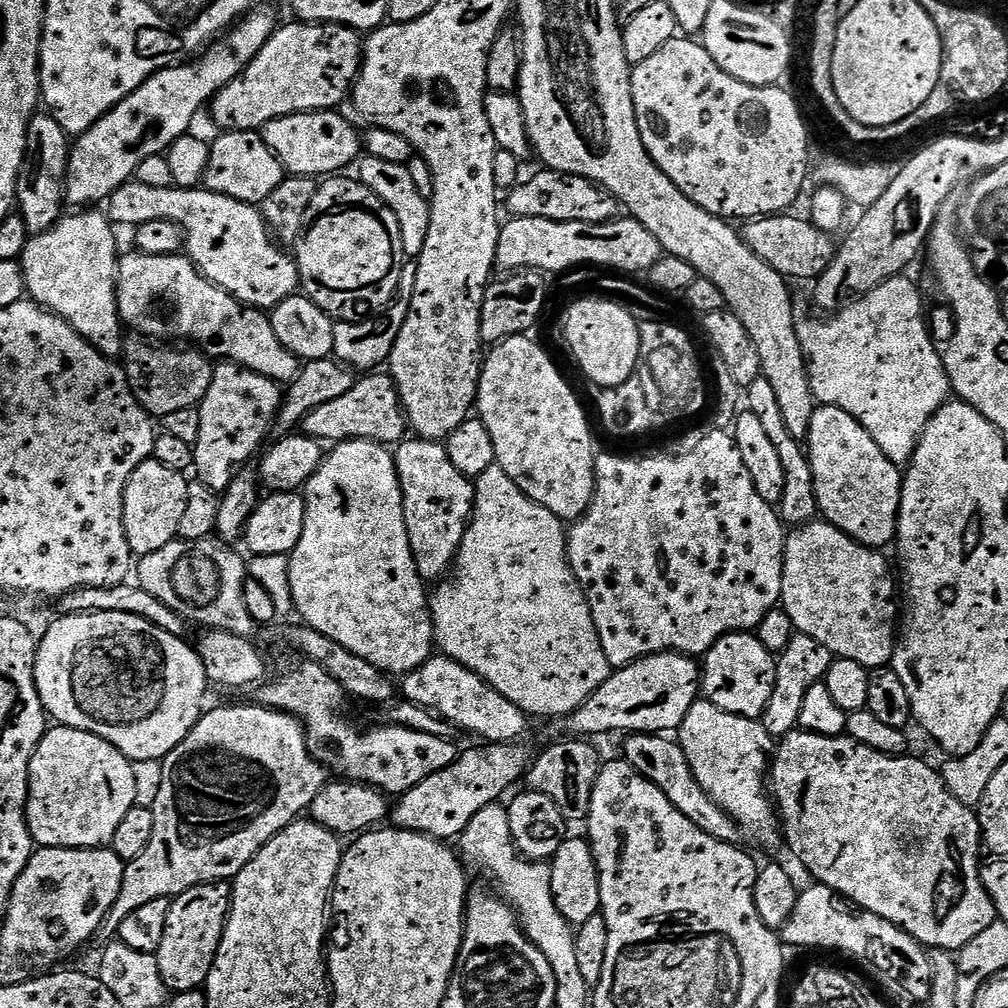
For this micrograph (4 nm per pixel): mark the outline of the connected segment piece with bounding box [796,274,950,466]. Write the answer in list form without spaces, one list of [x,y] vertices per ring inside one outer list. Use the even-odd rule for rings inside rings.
[[[901,274],[882,281],[877,288],[853,299],[847,306],[840,308],[831,318],[822,318],[826,320],[804,320],[804,318],[800,318],[796,321],[798,342],[804,351],[804,361],[808,364],[808,381],[817,405],[829,404],[832,407],[840,407],[842,410],[848,411],[869,432],[871,438],[874,438],[874,442],[878,444],[882,453],[886,454],[886,458],[899,466],[907,465],[908,461],[912,459],[916,444],[920,441],[920,435],[930,422],[930,418],[950,399],[948,375],[944,369],[944,363],[940,360],[940,354],[936,351],[935,344],[932,343],[930,328],[926,323],[926,308],[924,312],[923,306],[920,305],[920,292],[916,289],[915,282],[907,280],[906,277],[907,275]]]

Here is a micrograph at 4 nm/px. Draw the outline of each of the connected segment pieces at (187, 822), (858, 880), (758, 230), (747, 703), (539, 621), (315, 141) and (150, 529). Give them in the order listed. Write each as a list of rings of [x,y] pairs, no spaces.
[[[259,703],[228,704],[225,708],[209,707],[200,721],[186,734],[177,748],[162,763],[162,790],[154,798],[154,834],[150,846],[138,858],[124,865],[124,877],[114,906],[100,923],[97,941],[112,942],[120,935],[122,921],[146,902],[163,896],[175,898],[194,886],[231,881],[286,826],[301,819],[318,798],[330,773],[321,766],[308,749],[304,726],[295,716],[276,712]]]
[[[797,730],[789,732],[779,741],[770,764],[770,795],[778,809],[782,821],[782,836],[787,847],[792,849],[798,858],[806,864],[816,882],[834,889],[845,900],[867,912],[878,914],[878,918],[886,918],[894,926],[898,926],[906,934],[910,934],[919,944],[928,950],[959,953],[982,930],[997,923],[996,905],[990,898],[986,886],[980,877],[980,857],[982,855],[982,833],[980,817],[971,807],[964,805],[951,793],[941,773],[931,768],[924,760],[915,760],[915,755],[887,756],[878,750],[870,750],[870,746],[862,746],[857,740],[845,734],[842,736],[823,736],[813,732]]]
[[[777,214],[766,216],[759,220],[750,220],[743,225],[742,235],[744,244],[762,258],[778,274],[782,274],[789,281],[808,280],[815,281],[833,260],[837,253],[837,245],[832,245],[833,237],[824,232],[811,219],[799,220],[793,214]]]
[[[751,631],[732,632],[723,636],[710,651],[702,657],[702,675],[700,687],[703,699],[709,700],[718,710],[726,710],[730,714],[745,716],[751,720],[760,720],[764,715],[766,706],[770,702],[770,694],[774,694],[774,682],[776,681],[777,657]]]
[[[494,463],[490,470],[482,470],[482,474],[475,477],[476,501],[472,507],[472,518],[468,521],[468,529],[462,538],[462,546],[456,555],[456,562],[451,569],[450,575],[443,582],[435,585],[436,593],[430,596],[430,607],[432,609],[432,635],[434,644],[443,655],[449,656],[454,662],[466,666],[474,674],[478,674],[487,684],[494,686],[502,698],[510,698],[514,706],[518,706],[529,717],[552,716],[551,718],[563,718],[578,710],[606,682],[610,674],[610,665],[606,654],[602,650],[602,642],[598,638],[598,630],[594,626],[594,618],[590,614],[590,606],[578,578],[568,561],[568,534],[565,521],[559,520],[550,510],[538,506],[502,470],[499,464]]]
[[[336,110],[326,112],[299,112],[293,116],[274,118],[266,122],[262,135],[266,146],[282,162],[285,173],[293,176],[328,178],[340,174],[348,163],[362,152],[362,136],[356,128]]]
[[[149,458],[130,474],[130,482],[124,491],[124,529],[133,557],[154,554],[178,537],[178,521],[186,510],[186,490],[190,480],[185,473],[162,466],[155,458]]]

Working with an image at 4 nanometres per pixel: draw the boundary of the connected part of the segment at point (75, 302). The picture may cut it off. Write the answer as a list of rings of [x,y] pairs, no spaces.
[[[88,208],[61,217],[50,230],[32,236],[19,258],[29,299],[60,316],[104,356],[119,357],[126,346],[117,310],[116,270],[120,250],[107,215]]]

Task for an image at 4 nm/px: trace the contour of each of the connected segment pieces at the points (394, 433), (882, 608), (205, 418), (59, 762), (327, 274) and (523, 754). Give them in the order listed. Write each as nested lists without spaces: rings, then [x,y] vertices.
[[[364,374],[342,398],[326,402],[305,418],[303,431],[321,442],[343,442],[346,440],[373,440],[376,444],[395,446],[405,439],[406,421],[404,407],[400,404],[400,395],[396,393],[396,384],[391,375]]]
[[[824,518],[793,527],[784,542],[780,604],[790,614],[797,633],[822,642],[833,657],[858,662],[866,669],[891,665],[898,639],[898,580],[892,577],[892,568],[883,555],[883,551],[858,543]]]
[[[220,362],[212,373],[210,390],[206,390],[206,398],[198,407],[202,426],[192,450],[194,476],[210,486],[210,490],[223,494],[233,478],[247,465],[244,463],[256,451],[261,451],[260,443],[267,438],[268,431],[273,431],[274,421],[282,407],[282,388],[276,381],[241,364]]]
[[[49,727],[38,742],[28,767],[28,805],[24,808],[24,817],[28,820],[33,841],[41,848],[98,848],[107,845],[114,838],[114,830],[118,830],[122,818],[126,818],[126,810],[136,802],[132,766],[133,761],[94,734],[77,728]]]
[[[344,178],[325,179],[323,183],[317,187],[316,193],[314,194],[314,202],[310,202],[310,206],[306,210],[304,229],[294,245],[296,269],[300,275],[299,287],[302,289],[303,295],[309,296],[327,316],[332,317],[333,321],[366,320],[369,316],[383,312],[384,309],[396,299],[396,291],[400,285],[400,275],[406,263],[406,257],[402,250],[402,234],[398,230],[398,218],[394,218],[394,214],[390,214],[390,210],[365,184],[360,183],[359,179],[356,178],[352,178],[352,180],[340,179]]]
[[[524,742],[510,744],[479,745],[481,748],[468,748],[457,755],[456,761],[446,770],[438,770],[438,774],[430,774],[418,786],[403,793],[400,800],[395,801],[390,812],[390,820],[397,828],[405,828],[408,832],[421,832],[423,836],[432,836],[435,840],[455,841],[470,826],[470,818],[478,814],[478,810],[486,810],[486,806],[497,803],[507,788],[515,789],[516,783],[525,779],[528,766],[532,763],[533,753],[528,753]]]

